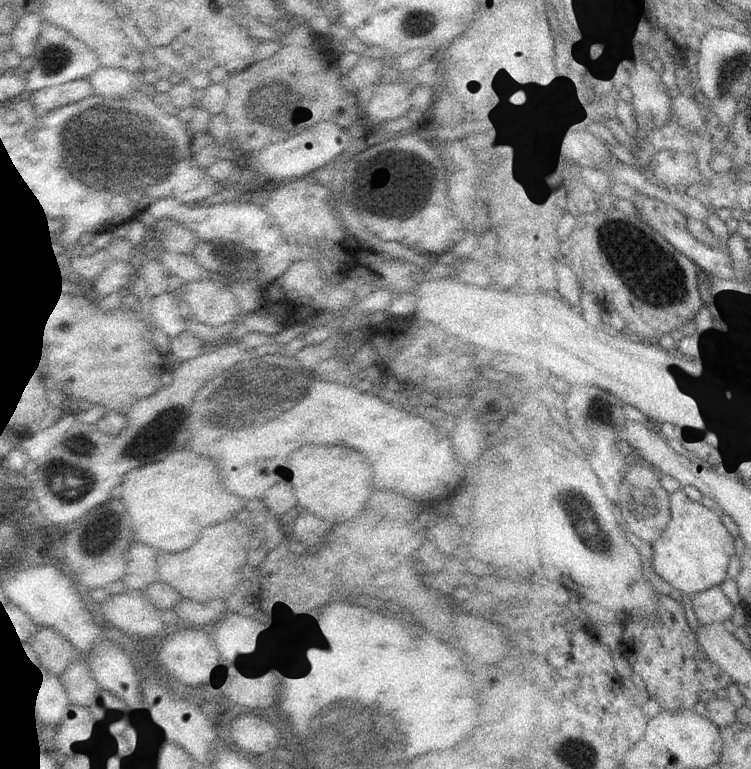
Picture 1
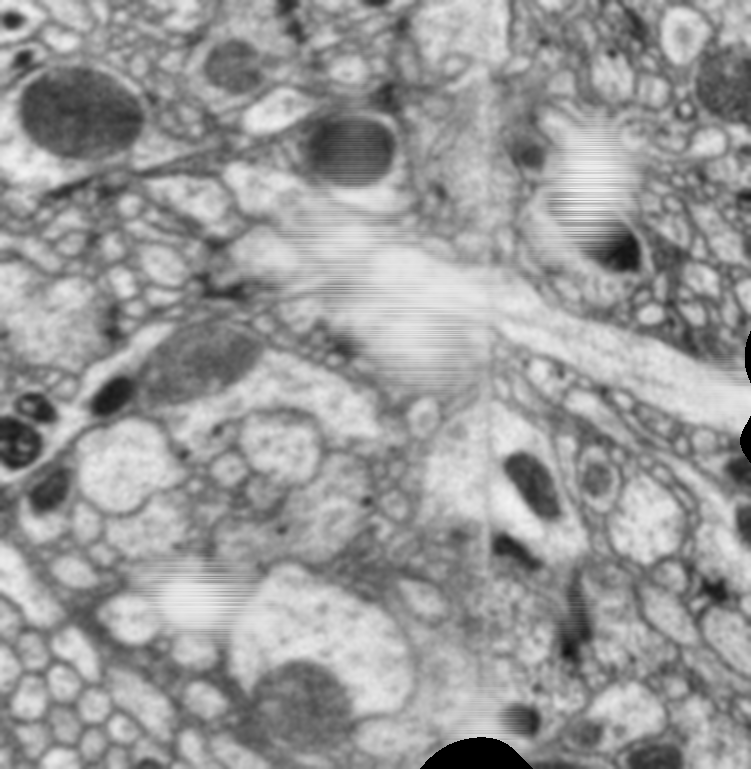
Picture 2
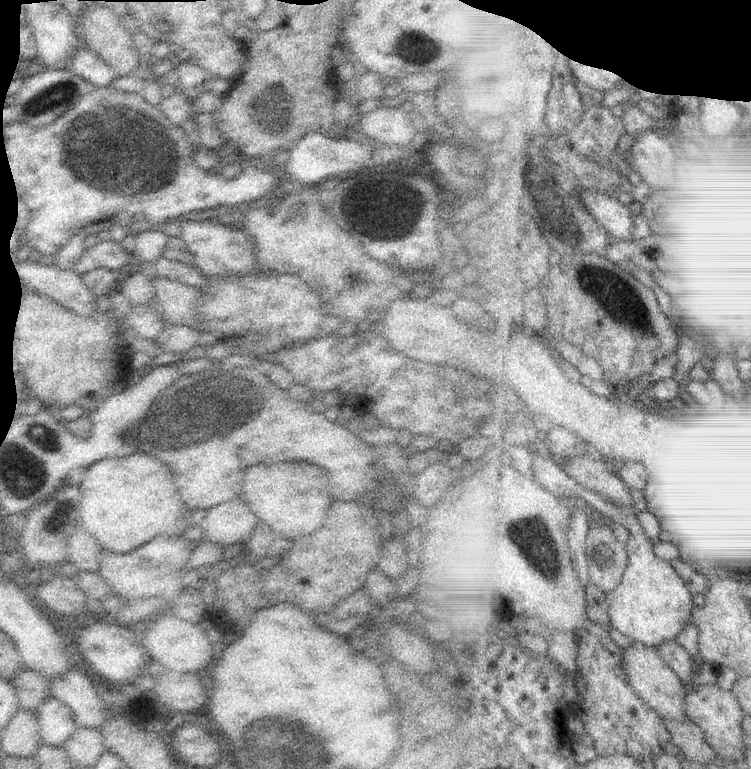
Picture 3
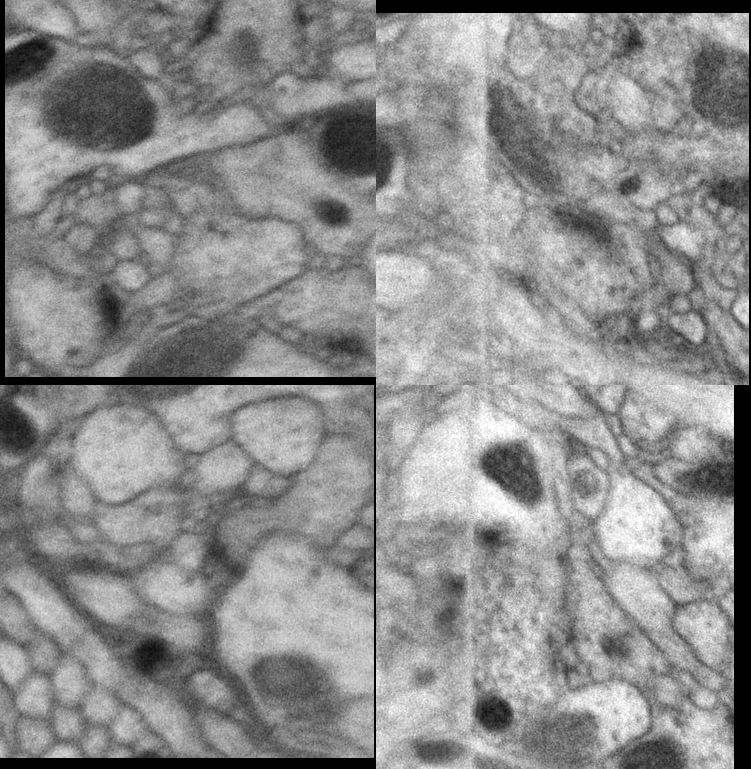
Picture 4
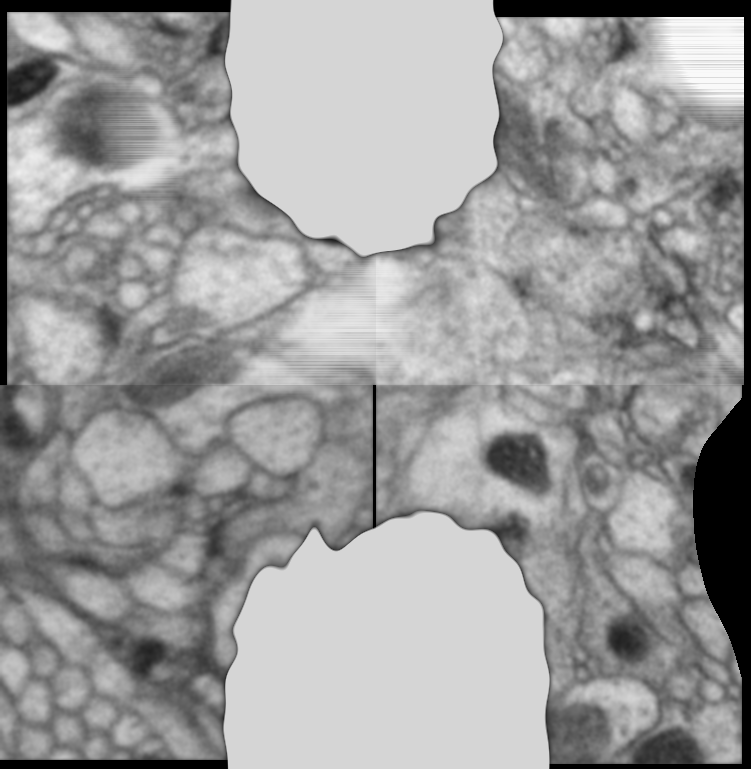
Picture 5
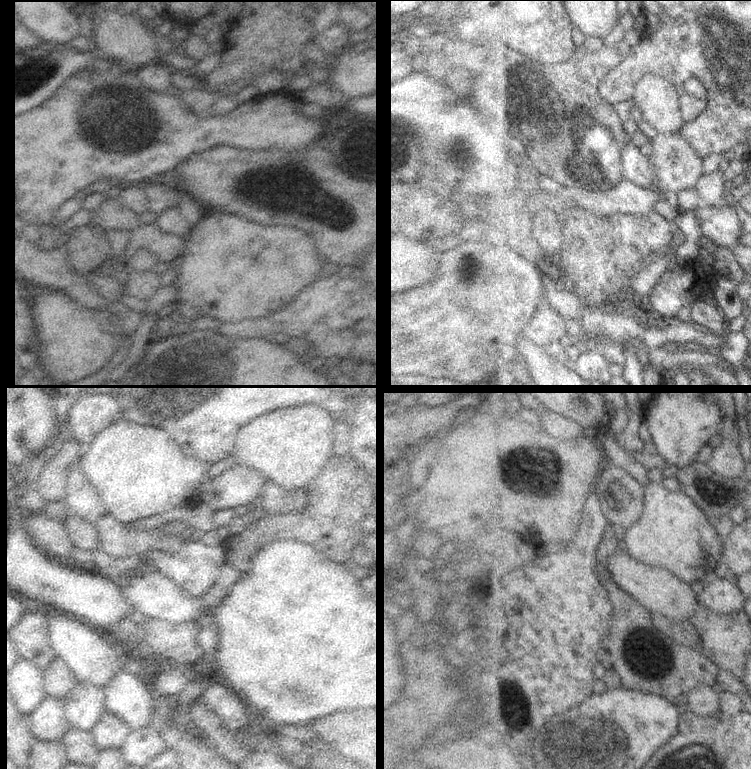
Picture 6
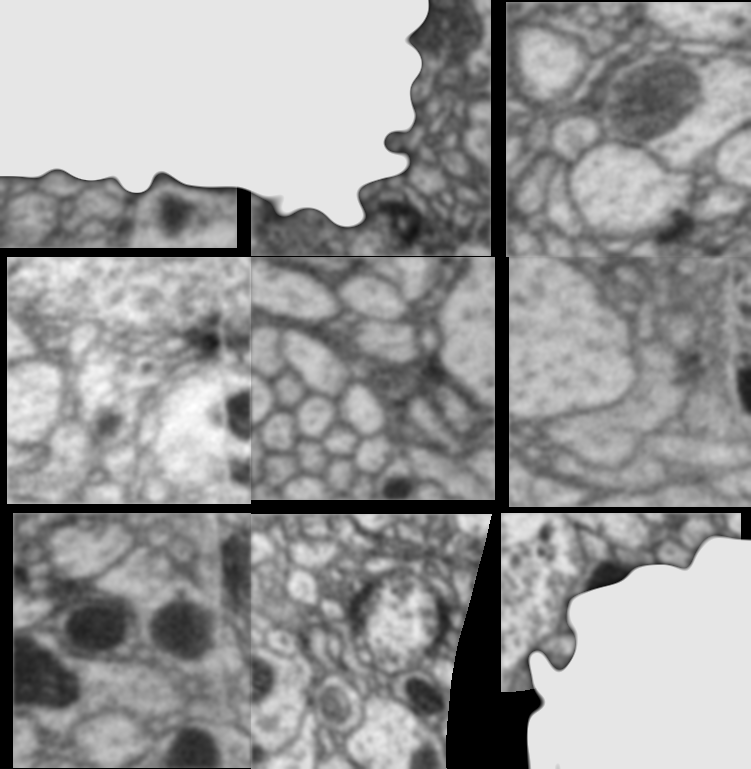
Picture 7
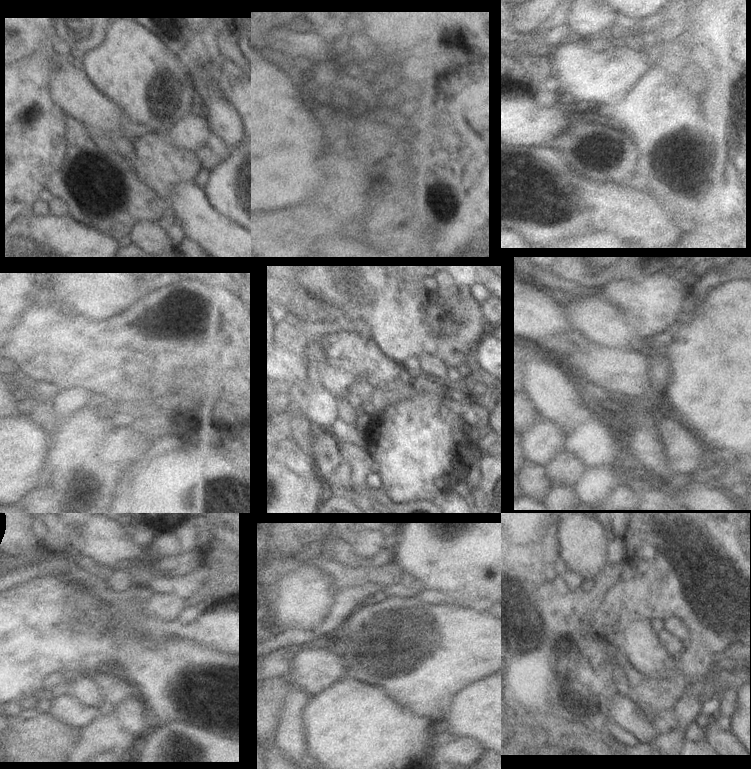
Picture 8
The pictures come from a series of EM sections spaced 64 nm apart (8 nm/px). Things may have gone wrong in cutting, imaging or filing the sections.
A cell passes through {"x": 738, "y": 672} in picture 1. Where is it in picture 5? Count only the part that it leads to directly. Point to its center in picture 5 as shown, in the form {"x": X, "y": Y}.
{"x": 651, "y": 586}

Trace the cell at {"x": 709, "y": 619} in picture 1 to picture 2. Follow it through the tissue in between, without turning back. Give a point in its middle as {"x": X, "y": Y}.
{"x": 673, "y": 574}

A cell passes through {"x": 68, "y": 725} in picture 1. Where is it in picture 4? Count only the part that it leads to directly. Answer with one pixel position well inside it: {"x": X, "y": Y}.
{"x": 35, "y": 699}

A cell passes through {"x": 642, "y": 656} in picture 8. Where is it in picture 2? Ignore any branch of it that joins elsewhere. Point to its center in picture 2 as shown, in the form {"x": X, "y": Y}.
{"x": 612, "y": 78}

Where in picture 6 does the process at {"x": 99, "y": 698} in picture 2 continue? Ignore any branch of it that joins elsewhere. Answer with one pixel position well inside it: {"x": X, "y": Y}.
{"x": 111, "y": 731}

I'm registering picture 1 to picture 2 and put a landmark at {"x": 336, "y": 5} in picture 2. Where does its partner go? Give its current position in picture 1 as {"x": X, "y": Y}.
{"x": 379, "y": 38}

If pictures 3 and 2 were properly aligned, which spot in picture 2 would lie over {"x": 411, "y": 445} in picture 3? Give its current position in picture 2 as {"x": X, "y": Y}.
{"x": 400, "y": 385}

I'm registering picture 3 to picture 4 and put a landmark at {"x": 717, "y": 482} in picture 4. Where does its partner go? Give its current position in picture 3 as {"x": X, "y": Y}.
{"x": 737, "y": 566}

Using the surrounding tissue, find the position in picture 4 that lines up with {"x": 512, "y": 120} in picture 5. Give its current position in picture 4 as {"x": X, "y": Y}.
{"x": 518, "y": 115}

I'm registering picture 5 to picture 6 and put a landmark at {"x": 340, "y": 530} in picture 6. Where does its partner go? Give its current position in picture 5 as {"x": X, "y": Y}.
{"x": 330, "y": 518}

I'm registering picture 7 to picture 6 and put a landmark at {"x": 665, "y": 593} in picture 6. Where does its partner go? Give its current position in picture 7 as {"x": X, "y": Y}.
{"x": 631, "y": 532}

